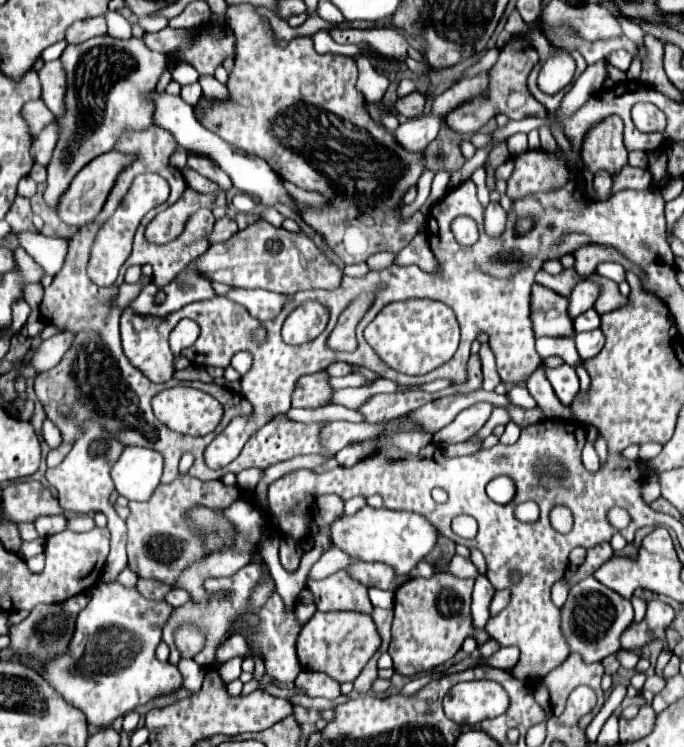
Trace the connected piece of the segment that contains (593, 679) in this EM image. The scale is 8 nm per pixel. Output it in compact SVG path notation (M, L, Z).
M571 654L561 666L557 666L555 670L551 670L545 678L543 678L543 684L547 686L549 694L551 694L551 708L553 708L553 714L557 712L563 712L565 708L565 702L567 702L567 696L581 684L589 686L595 690L597 694L597 706L591 714L585 716L585 726L591 722L591 718L601 710L603 702L605 702L605 692L601 690L601 678L603 678L603 668L601 668L601 662L595 662L595 664L587 664L581 662L581 658L577 658L577 654Z

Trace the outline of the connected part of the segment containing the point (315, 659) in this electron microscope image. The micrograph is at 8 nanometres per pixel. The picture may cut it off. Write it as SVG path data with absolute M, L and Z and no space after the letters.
M315 612L297 636L297 658L303 670L317 670L329 674L333 680L353 682L367 660L377 652L381 638L369 614L361 612Z

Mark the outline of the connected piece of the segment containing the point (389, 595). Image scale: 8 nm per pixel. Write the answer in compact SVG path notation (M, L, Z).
M369 588L369 598L371 598L371 604L373 604L373 606L393 608L393 592L389 592L389 590Z

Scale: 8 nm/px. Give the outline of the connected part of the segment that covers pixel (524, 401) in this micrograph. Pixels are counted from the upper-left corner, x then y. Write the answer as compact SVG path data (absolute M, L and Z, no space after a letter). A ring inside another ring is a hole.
M523 384L513 386L511 392L509 392L509 398L511 398L511 402L517 404L517 406L523 406L523 408L537 408L537 402L533 400L533 396L529 394L529 390L527 390Z

